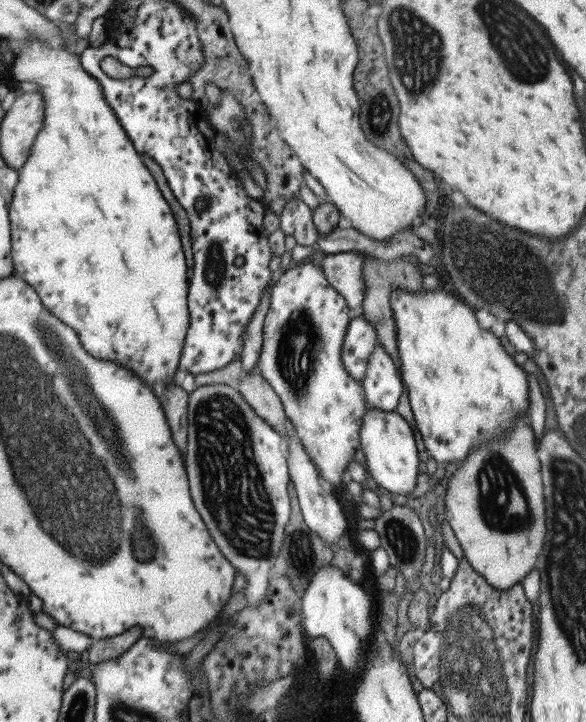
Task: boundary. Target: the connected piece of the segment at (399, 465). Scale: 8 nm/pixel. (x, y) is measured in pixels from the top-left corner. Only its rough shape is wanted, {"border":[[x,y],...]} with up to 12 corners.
{"border":[[368,405],[359,449],[370,479],[409,496],[420,472],[407,420]]}

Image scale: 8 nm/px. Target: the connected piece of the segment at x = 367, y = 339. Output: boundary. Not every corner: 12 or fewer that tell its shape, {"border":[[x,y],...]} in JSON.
{"border":[[363,315],[349,322],[341,350],[344,368],[361,380],[377,340]]}

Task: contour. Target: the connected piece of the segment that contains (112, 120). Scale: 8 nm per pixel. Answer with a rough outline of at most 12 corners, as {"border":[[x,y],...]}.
{"border":[[26,39],[44,120],[15,273],[157,395],[190,328],[179,228],[100,82]]}

